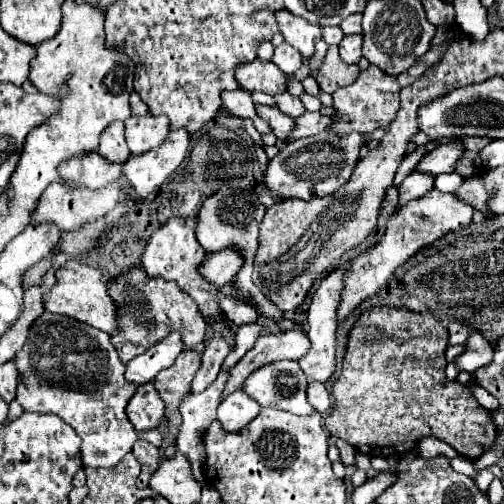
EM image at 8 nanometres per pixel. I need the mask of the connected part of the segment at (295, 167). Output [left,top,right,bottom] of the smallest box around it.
[265,132,367,198]

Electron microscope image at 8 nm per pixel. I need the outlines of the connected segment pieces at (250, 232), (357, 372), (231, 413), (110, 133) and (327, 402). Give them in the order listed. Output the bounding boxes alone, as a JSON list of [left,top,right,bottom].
[[195,188,283,320],[325,306,499,460],[217,390,261,432],[99,122,131,164],[307,382,331,412]]

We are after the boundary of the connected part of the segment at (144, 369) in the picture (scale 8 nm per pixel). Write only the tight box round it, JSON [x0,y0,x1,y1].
[125,332,183,384]

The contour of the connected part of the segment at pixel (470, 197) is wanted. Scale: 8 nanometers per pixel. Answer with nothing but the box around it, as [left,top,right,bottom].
[455,172,493,218]

